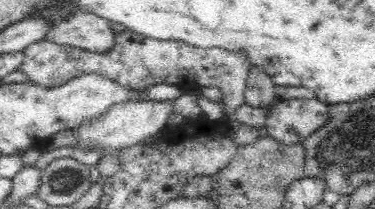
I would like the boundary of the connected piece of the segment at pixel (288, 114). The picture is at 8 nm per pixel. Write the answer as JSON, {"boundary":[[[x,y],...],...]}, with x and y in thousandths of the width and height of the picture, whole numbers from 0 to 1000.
{"boundary":[[[843,474],[739,478],[712,536],[715,646],[755,684],[808,684],[877,574],[872,493]]]}

